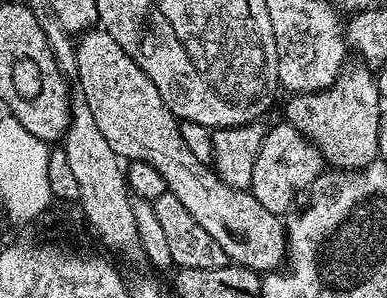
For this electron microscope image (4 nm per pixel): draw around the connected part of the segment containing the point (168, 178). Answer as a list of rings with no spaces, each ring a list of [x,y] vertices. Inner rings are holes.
[[[93,28],[80,35],[75,46],[75,71],[77,70],[77,82],[79,92],[87,100],[87,108],[91,108],[91,116],[95,116],[95,124],[99,124],[99,132],[107,136],[107,144],[121,160],[136,160],[151,164],[165,181],[165,189],[170,194],[179,196],[179,204],[195,216],[195,220],[223,248],[223,252],[229,258],[230,263],[245,266],[249,270],[268,272],[276,270],[285,261],[285,248],[287,245],[286,223],[278,215],[272,214],[249,190],[236,190],[221,181],[216,173],[206,163],[200,162],[187,148],[187,144],[181,135],[178,119],[167,108],[163,96],[159,96],[159,88],[123,52],[123,48],[110,36],[104,28]]]

